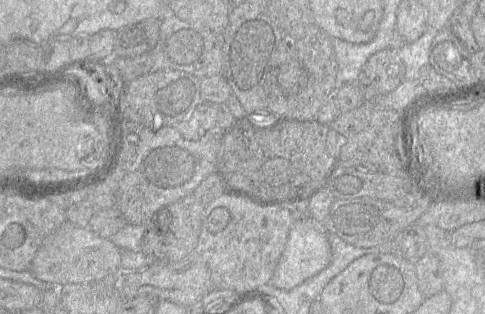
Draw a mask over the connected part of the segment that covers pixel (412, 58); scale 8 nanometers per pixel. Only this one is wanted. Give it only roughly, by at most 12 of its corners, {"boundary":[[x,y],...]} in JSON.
{"boundary":[[427,28],[398,54],[405,80],[418,81],[429,64],[430,47],[439,31]]}

